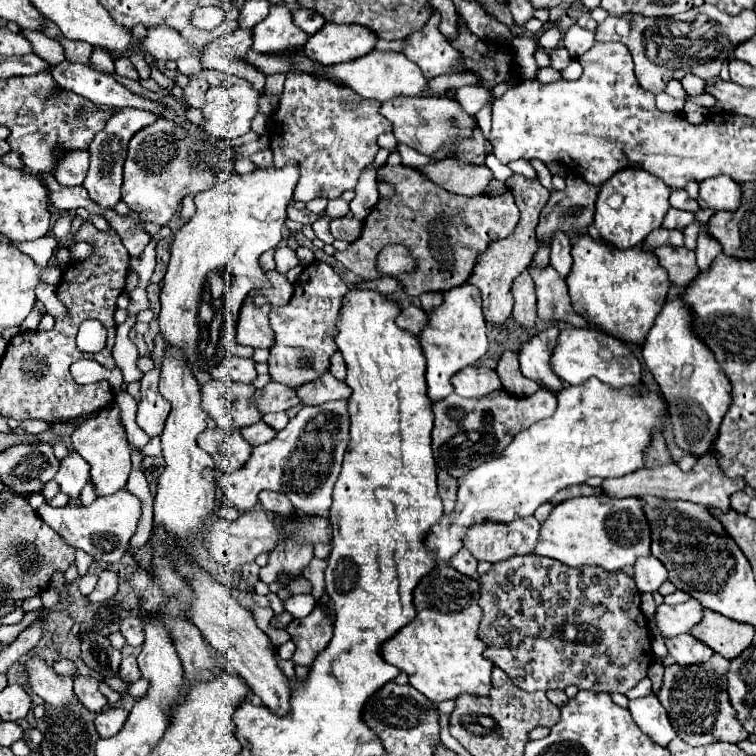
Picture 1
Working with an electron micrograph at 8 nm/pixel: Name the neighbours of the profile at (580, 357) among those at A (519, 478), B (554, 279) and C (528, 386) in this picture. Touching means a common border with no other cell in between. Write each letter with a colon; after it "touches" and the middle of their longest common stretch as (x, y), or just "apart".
A: touches (600, 381)
B: touches (578, 326)
C: apart

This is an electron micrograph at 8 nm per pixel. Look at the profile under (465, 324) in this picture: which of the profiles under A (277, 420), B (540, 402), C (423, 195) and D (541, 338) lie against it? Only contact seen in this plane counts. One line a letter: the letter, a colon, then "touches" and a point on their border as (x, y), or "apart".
A: apart
B: touches (443, 398)
C: touches (455, 287)
D: apart

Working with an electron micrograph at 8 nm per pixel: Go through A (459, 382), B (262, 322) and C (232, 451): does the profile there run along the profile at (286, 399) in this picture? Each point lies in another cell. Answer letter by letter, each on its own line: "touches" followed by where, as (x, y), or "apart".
A: apart
B: apart
C: apart

